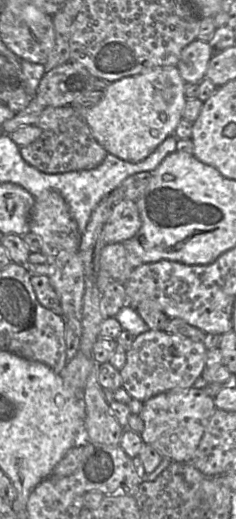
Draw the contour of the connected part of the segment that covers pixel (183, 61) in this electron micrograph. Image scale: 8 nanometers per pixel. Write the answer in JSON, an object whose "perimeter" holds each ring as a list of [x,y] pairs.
{"perimeter":[[[195,39],[183,48],[178,71],[186,83],[199,84],[207,71],[210,58],[213,56],[208,42]]]}

